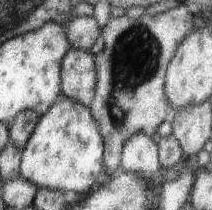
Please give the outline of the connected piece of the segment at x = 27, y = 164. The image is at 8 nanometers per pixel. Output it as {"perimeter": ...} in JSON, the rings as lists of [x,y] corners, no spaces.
{"perimeter":[[[61,97],[38,119],[26,147],[22,149],[19,176],[42,189],[85,194],[102,171],[102,147],[105,147],[102,136],[89,107]]]}

